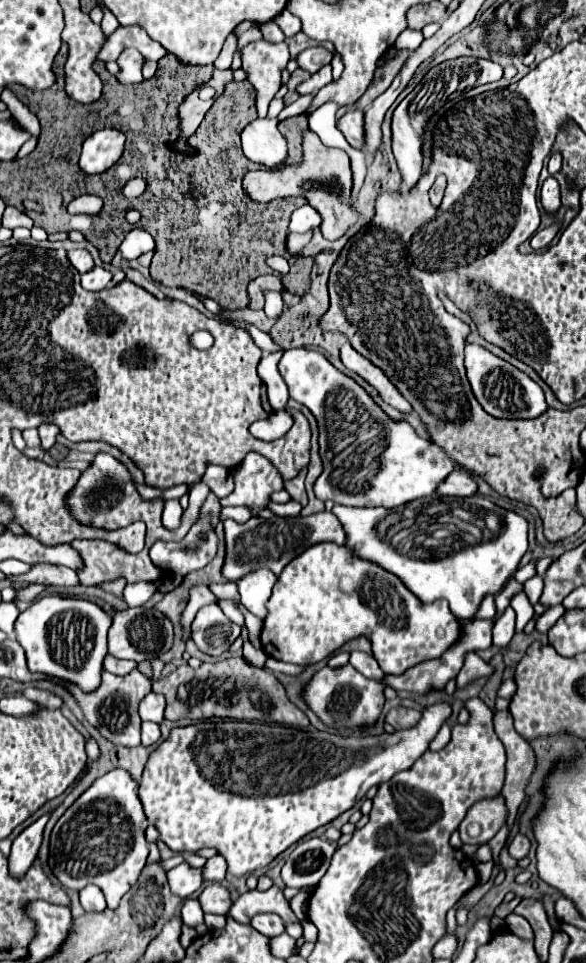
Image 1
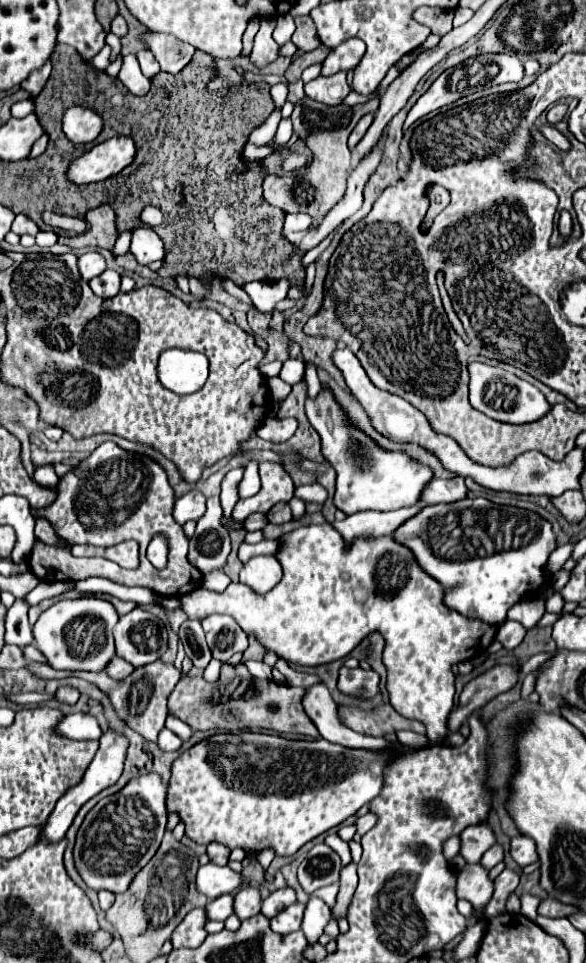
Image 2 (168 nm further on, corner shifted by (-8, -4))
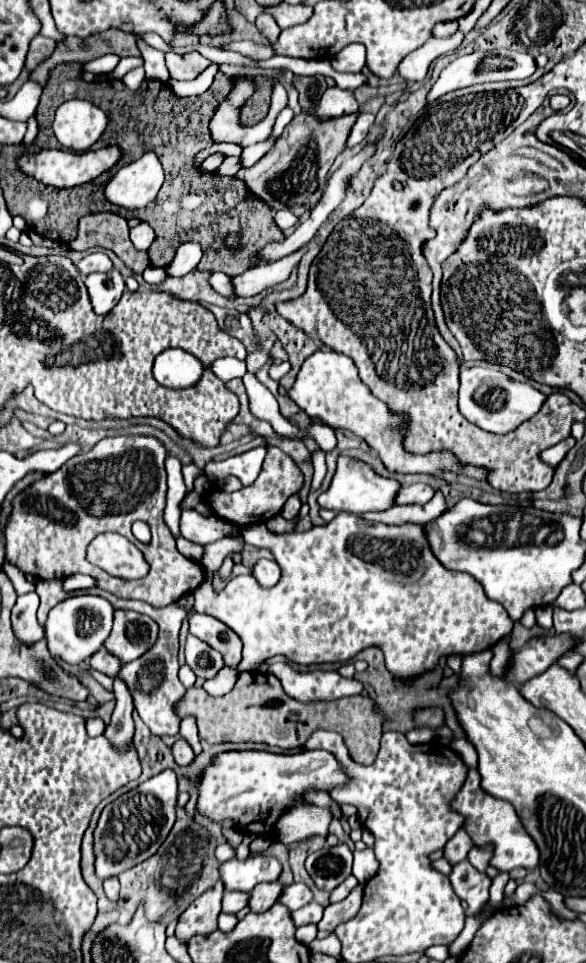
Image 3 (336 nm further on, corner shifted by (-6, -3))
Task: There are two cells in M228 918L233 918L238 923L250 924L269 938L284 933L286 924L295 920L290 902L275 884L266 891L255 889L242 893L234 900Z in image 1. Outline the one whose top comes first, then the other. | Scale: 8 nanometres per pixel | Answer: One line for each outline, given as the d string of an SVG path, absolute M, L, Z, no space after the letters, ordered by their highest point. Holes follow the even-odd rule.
M275 884L266 891L255 889L242 893L237 900L234 900L228 918L233 918L238 923L250 924L252 917L260 913L280 915L285 924L295 920L294 913L290 910L290 902Z
M273 913L254 915L250 920L250 925L269 938L278 937L281 933L284 933L286 926L281 916Z

